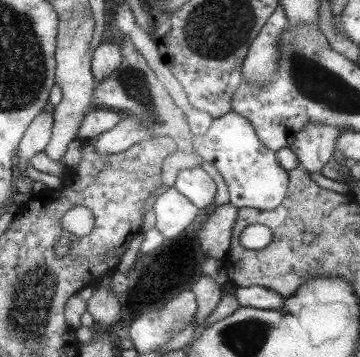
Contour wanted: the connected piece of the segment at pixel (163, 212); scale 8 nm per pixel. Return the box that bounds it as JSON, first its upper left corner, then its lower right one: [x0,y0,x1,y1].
[152,188,198,239]

